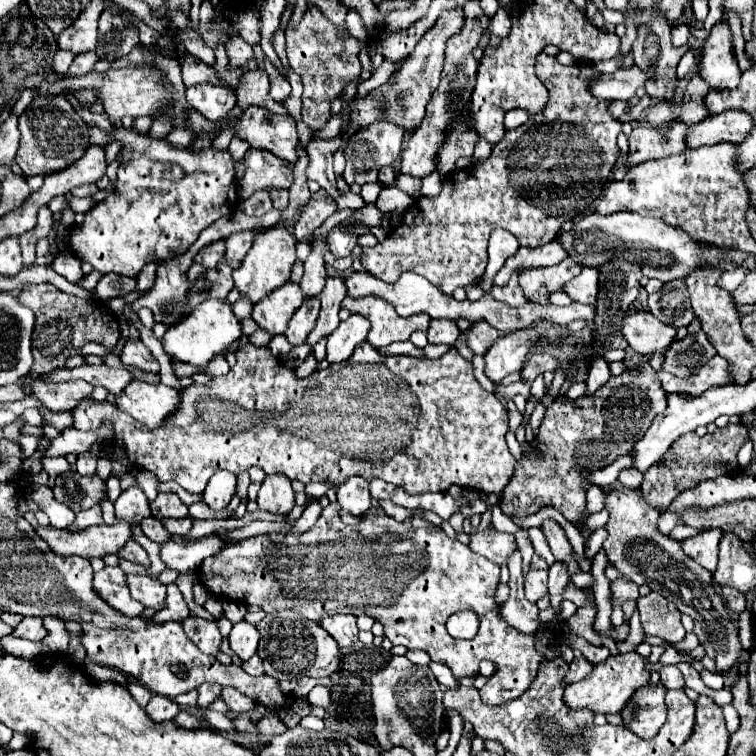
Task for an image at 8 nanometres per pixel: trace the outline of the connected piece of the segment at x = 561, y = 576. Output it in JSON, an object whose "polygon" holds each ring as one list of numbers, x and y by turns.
{"polygon":[[554,562,550,566,550,606,552,608,560,608,562,604,562,592,564,592,564,586,570,582,570,576,566,574,566,568,562,566,562,562]]}

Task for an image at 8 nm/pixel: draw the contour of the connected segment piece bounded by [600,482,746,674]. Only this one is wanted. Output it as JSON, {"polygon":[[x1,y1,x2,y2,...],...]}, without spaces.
{"polygon":[[614,482,600,486,600,490,606,494,604,508,610,514,606,524,608,536,602,544,608,560,624,574,626,580,632,580,638,586,648,584,652,590,658,590,662,596,670,598,680,612,688,614,694,620,694,634,698,636,704,652,714,658,718,674,728,674,734,666,738,666,738,662,744,660,746,650,738,638,736,614,730,612,726,602,722,602,722,596,716,594,712,572,688,558,682,552,682,542,670,540,658,532,656,522,660,514,656,508,646,504,638,488,628,488]]}

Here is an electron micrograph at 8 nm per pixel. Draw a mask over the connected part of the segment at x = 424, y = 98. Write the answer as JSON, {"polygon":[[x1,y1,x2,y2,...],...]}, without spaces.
{"polygon":[[454,8,452,12,444,12,442,18,434,24,434,28,422,36,416,50,404,60,402,70,398,72,394,84,382,84,380,88,368,92,366,96,356,98,352,104,352,112,350,112,350,120,354,122,356,130,364,130,366,126,386,118,386,120,394,120,396,126,402,126,406,132,414,132,418,128,418,122,422,122,424,108,430,102,430,96,440,82,444,44,450,36,462,30,462,24,464,24,464,16,460,8]]}

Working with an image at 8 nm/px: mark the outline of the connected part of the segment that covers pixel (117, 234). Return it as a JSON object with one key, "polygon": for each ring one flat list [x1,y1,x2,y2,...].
{"polygon":[[88,126,90,144,120,142,124,152,118,166,118,188,84,214,84,222,70,234,70,250,102,274,114,272,134,278,144,264,164,262,184,254,204,228,226,216,238,204,234,162,228,150,206,148,192,152,176,148,164,138,152,138,134,128,104,132]]}

